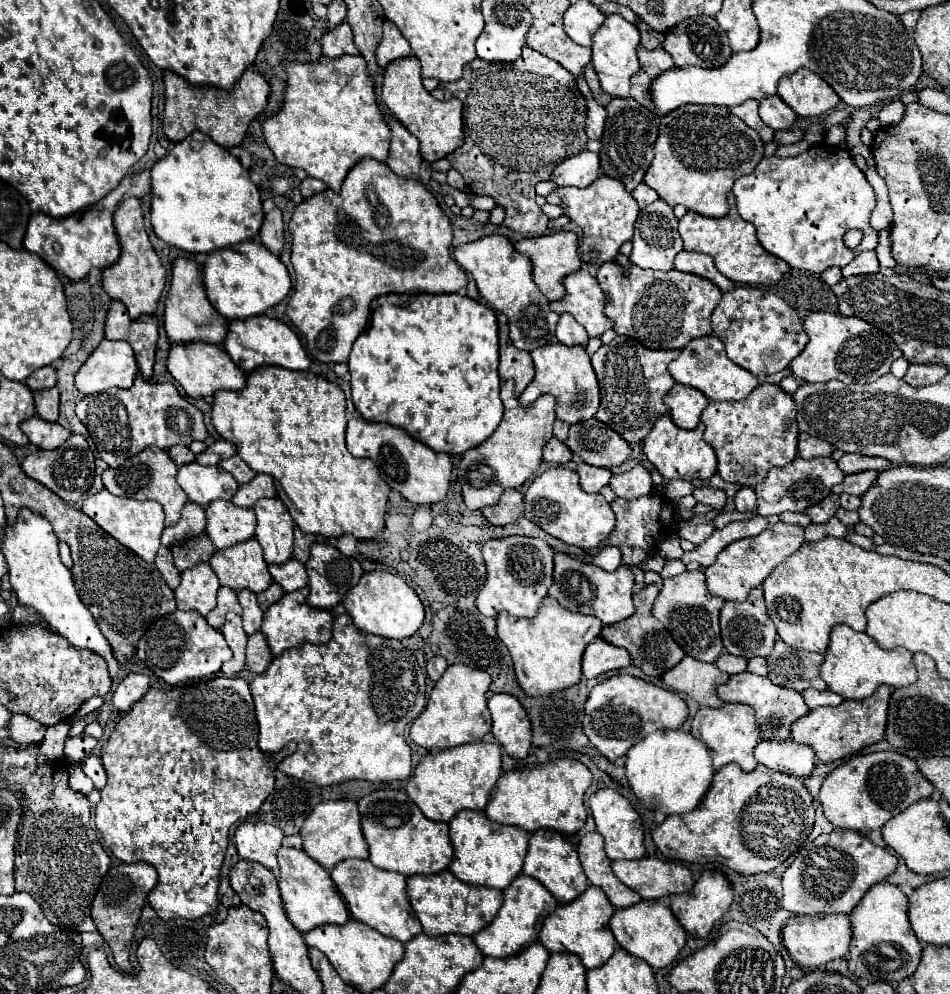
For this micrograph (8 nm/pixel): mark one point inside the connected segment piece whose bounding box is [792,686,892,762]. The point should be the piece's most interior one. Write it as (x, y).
(833, 731)

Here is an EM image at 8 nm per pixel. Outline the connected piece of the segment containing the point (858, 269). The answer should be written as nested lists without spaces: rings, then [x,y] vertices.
[[[870,250],[870,252],[862,252],[858,254],[850,264],[846,264],[842,268],[842,274],[844,276],[858,276],[858,274],[874,274],[878,272],[878,258],[876,258],[876,252]]]

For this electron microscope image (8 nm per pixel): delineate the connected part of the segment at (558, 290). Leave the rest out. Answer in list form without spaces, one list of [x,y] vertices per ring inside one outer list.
[[[554,232],[554,234],[544,234],[544,236],[534,236],[534,238],[526,238],[520,240],[516,244],[516,250],[530,256],[532,260],[532,276],[534,282],[538,284],[540,292],[548,298],[548,300],[558,300],[564,296],[564,288],[562,288],[562,278],[566,278],[568,274],[580,270],[582,260],[578,258],[578,242],[580,238],[574,232]]]

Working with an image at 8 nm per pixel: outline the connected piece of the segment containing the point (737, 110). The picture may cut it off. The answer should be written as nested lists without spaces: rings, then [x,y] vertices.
[[[746,100],[746,102],[738,104],[738,106],[732,106],[730,112],[732,112],[734,116],[742,118],[750,128],[754,128],[754,130],[762,136],[764,142],[770,142],[770,140],[774,138],[774,130],[770,130],[770,128],[760,120],[760,116],[758,116],[758,102],[756,102],[756,100]]]

